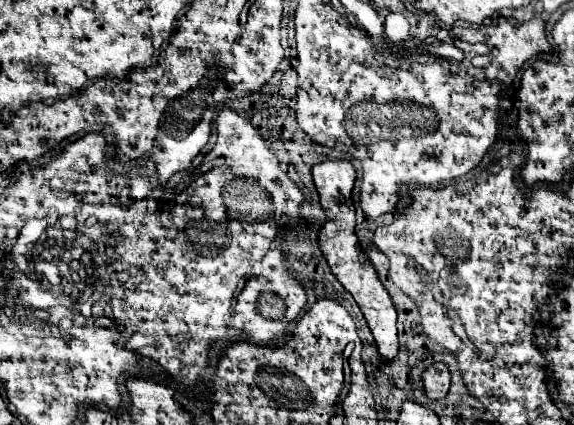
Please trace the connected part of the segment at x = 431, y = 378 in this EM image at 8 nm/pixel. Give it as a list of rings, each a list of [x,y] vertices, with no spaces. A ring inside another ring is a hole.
[[[433,363],[423,371],[423,391],[429,399],[443,399],[449,391],[449,369],[445,363]]]

